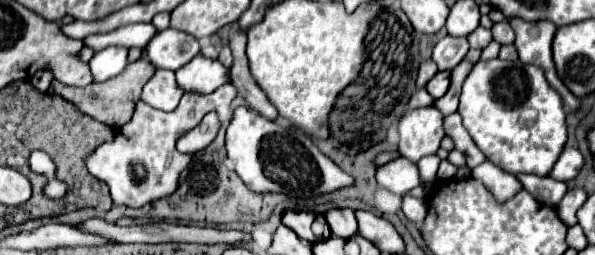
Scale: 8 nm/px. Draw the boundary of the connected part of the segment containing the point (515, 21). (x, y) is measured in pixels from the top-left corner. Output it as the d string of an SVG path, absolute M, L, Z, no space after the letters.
M507 18L507 22L515 30L515 48L519 52L519 60L525 64L541 66L547 82L561 94L561 98L569 106L569 110L577 110L579 98L575 98L567 90L567 86L563 86L563 82L559 80L559 76L555 72L555 64L551 58L551 38L553 38L557 26L551 20L543 20L543 22L539 22L539 34L535 38L531 38L527 34L531 22L521 20L521 18Z

